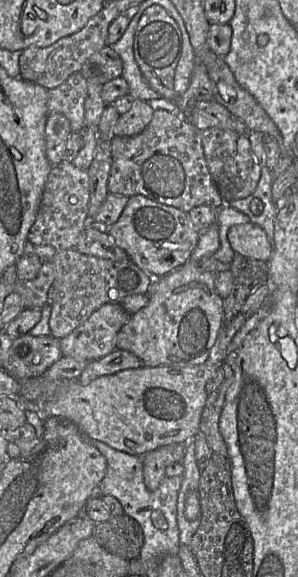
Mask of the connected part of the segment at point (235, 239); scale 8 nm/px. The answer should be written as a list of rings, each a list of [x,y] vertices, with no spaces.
[[[257,224],[232,226],[228,230],[228,241],[237,255],[265,262],[270,259],[272,245],[266,232]]]

